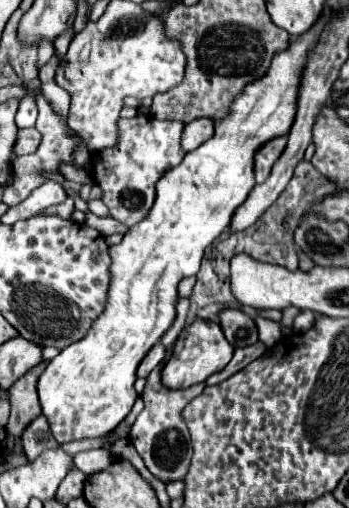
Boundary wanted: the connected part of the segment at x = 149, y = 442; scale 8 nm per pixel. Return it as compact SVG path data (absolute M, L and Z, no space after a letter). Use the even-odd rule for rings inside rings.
M161 362L161 366L157 366L157 370L153 370L153 374L147 376L147 386L145 392L141 394L145 408L143 412L137 416L133 428L131 428L131 442L137 448L139 456L143 458L147 470L163 480L163 482L171 482L171 480L183 480L187 470L189 470L189 462L191 462L191 438L189 438L189 430L185 420L181 418L183 408L205 390L205 384L197 384L185 390L169 390L161 384L161 368L165 362Z

